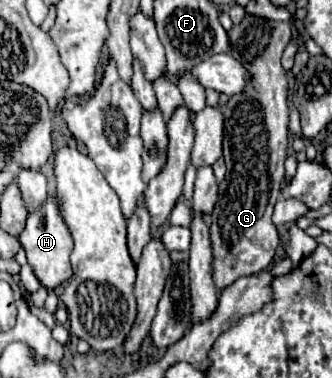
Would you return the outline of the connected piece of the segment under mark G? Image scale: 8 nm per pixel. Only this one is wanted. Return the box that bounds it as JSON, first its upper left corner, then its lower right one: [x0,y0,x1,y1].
[210,17,292,293]

